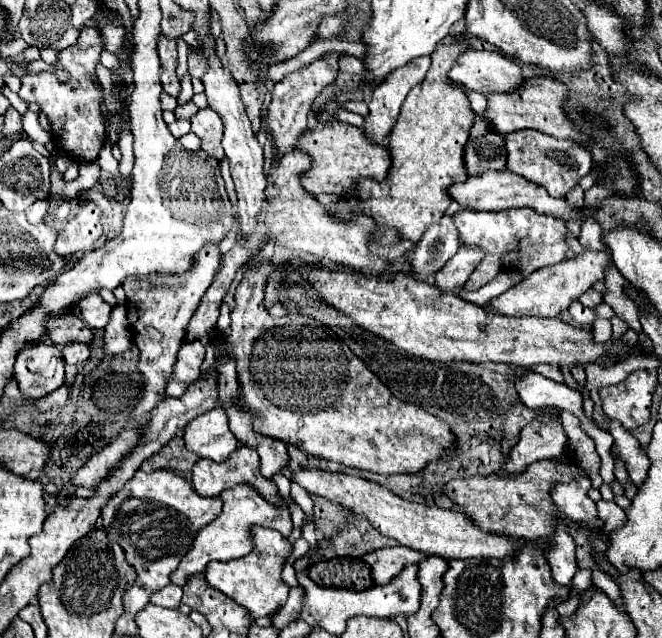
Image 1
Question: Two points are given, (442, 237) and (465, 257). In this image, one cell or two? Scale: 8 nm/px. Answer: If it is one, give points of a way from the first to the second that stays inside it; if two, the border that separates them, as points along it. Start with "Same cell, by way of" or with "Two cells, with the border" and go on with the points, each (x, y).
Two cells, with the border (432, 280), (436, 272), (444, 269), (446, 262), (456, 255), (461, 246)

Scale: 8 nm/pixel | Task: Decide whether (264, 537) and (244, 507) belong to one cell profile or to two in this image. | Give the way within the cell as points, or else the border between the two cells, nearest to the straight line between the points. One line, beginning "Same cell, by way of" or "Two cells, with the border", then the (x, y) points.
Two cells, with the border (204, 573), (210, 562), (235, 560), (249, 554), (254, 547), (252, 540), (252, 528), (254, 526), (273, 528), (280, 532), (284, 538), (289, 538)

